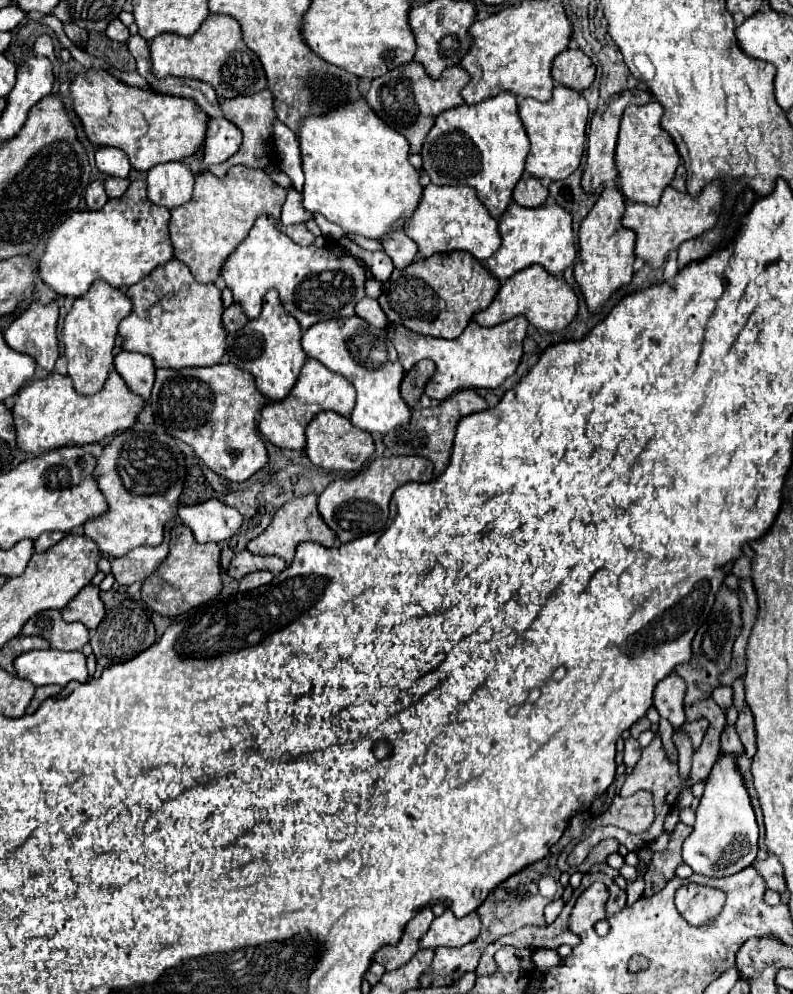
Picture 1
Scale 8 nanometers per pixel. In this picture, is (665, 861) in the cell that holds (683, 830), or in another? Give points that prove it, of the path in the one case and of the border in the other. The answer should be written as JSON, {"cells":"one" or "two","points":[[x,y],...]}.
{"cells":"one","points":[[675,848]]}

